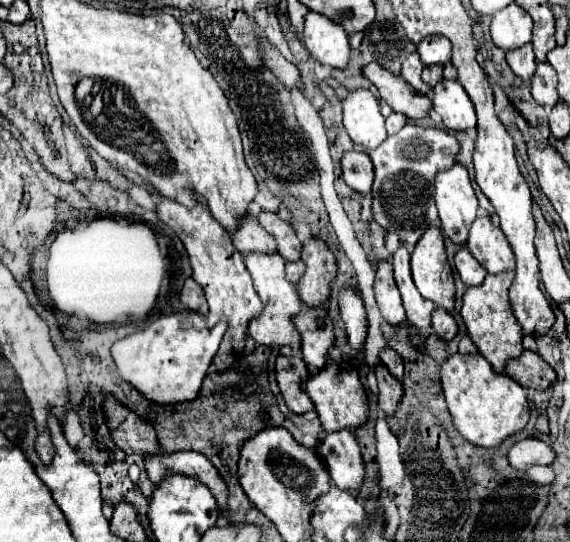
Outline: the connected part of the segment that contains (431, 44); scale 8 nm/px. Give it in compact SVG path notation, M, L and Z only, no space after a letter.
M429 36L419 42L417 52L425 66L445 64L447 60L451 60L451 42L445 36Z

